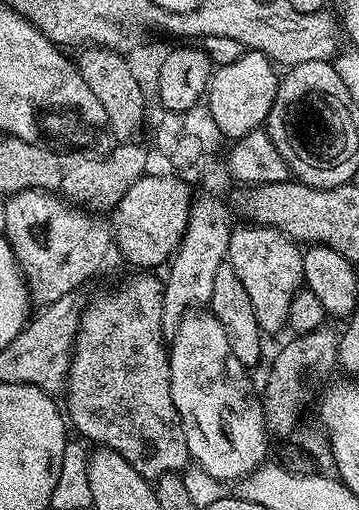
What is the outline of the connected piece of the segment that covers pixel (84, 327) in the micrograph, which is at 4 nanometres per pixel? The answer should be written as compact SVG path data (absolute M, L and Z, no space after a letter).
M155 274L135 275L139 276L133 277L124 288L107 292L82 309L67 371L65 416L70 427L84 436L84 441L92 440L92 445L111 448L121 454L137 474L154 482L161 476L182 473L188 467L189 453L171 393L171 358L163 331L164 281L160 277L158 280Z

